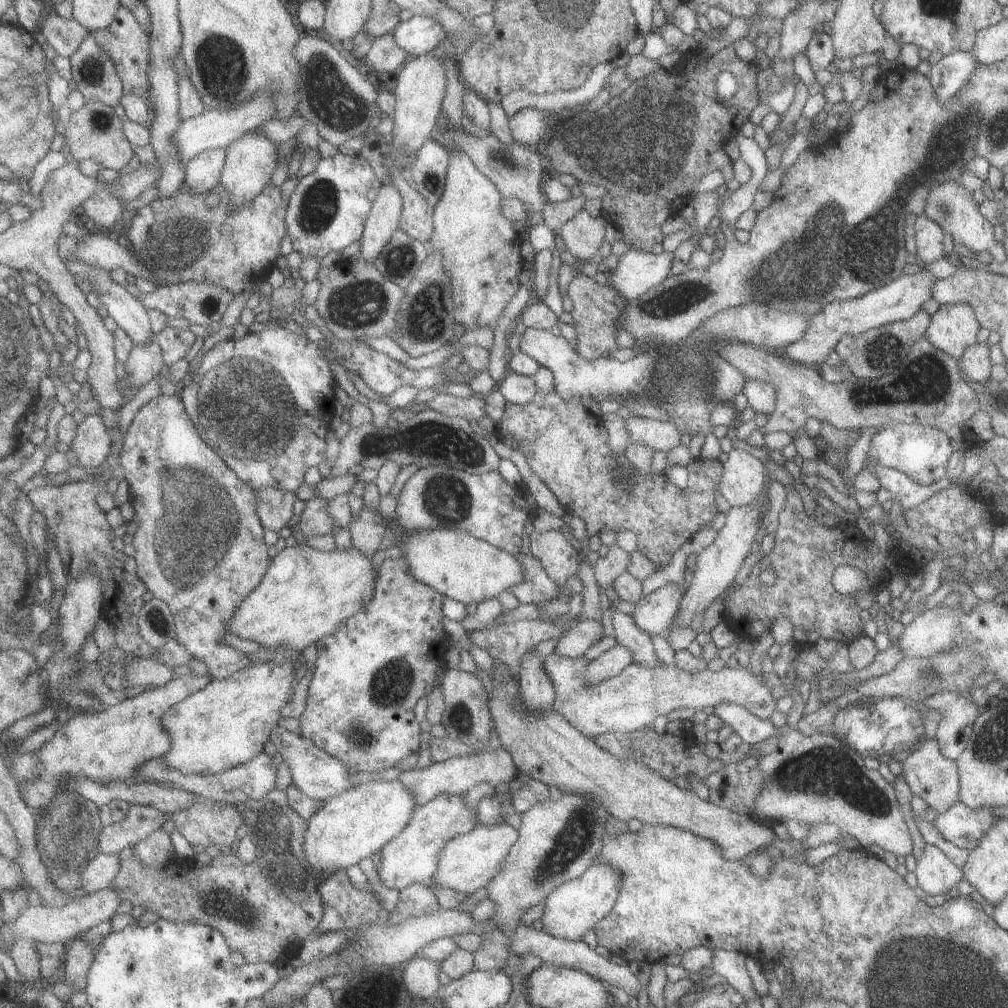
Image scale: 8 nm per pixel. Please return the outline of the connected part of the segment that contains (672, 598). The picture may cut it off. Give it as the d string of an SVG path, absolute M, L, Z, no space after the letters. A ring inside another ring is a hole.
M687 581L669 582L643 596L630 615L633 623L649 635L664 635L672 627Z

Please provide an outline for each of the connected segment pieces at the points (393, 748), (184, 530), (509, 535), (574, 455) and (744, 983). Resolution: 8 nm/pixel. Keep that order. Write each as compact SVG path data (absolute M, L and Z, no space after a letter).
M404 557L386 559L386 562L379 570L375 595L371 603L368 603L367 607L362 608L357 615L344 620L335 633L324 637L318 642L319 658L314 666L314 676L307 696L306 710L300 717L302 734L312 739L320 748L323 748L332 756L344 761L344 764L347 764L347 767L354 773L365 772L369 776L374 776L377 772L384 769L396 767L400 760L404 760L412 753L418 752L420 750L420 740L422 740L422 724L416 718L416 706L418 706L418 702L424 696L428 697L436 687L440 686L440 683L436 682L436 680L439 679L439 674L443 671L443 668L446 668L446 662L442 660L440 650L442 650L442 646L448 647L450 643L455 641L444 626L444 617L446 616L443 606L445 598L445 594L432 588L429 584L420 582L411 573L411 568Z
M180 393L157 396L137 412L136 418L125 436L121 464L123 465L125 479L130 484L130 502L135 508L134 521L139 525L133 536L132 544L137 548L134 558L137 560L140 578L148 585L154 596L165 600L171 606L177 622L177 639L196 658L206 662L214 678L230 679L232 675L248 668L253 662L248 653L239 651L230 644L229 622L233 619L241 604L263 583L267 572L271 570L274 559L270 556L270 547L264 539L267 528L259 515L258 492L251 484L242 480L240 475L227 463L227 460L224 460L224 457L211 444L208 444L207 440L204 440Z
M434 465L420 469L406 483L395 518L404 532L459 528L515 555L521 552L524 523L532 511L516 487L510 486L498 471L475 475L446 465Z
M540 390L534 398L523 405L507 403L505 412L497 425L502 440L510 440L520 451L534 474L550 488L568 516L579 516L584 520L589 537L605 530L632 531L637 534L638 548L658 569L663 569L673 554L708 522L717 516L716 491L721 479L722 458L697 459L689 464L687 486L681 489L672 484L664 473L643 475L622 455L613 455L607 448L607 428L600 416L586 409L580 399L564 400L554 390Z
M714 948L713 953L711 962L713 972L718 973L724 982L733 986L745 998L746 1004L753 1001L757 993L744 963L747 955L721 948Z

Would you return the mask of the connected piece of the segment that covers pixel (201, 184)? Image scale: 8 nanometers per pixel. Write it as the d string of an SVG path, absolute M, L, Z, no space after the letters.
M227 147L204 151L187 166L187 186L192 193L212 193L221 184L227 166Z

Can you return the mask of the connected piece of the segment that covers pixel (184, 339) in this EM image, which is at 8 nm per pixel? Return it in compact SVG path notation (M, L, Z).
M166 327L157 334L156 340L163 348L165 361L171 366L188 356L188 352L196 344L198 336L189 328Z

